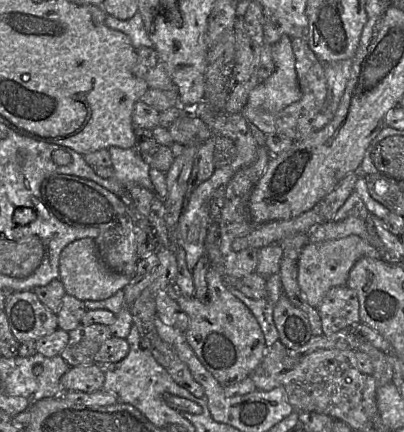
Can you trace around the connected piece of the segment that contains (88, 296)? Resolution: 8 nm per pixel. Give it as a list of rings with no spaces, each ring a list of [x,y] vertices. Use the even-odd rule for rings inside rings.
[[[93,238],[75,240],[65,246],[59,258],[59,278],[65,292],[81,301],[104,300],[123,289],[130,277],[110,270],[102,261]]]

